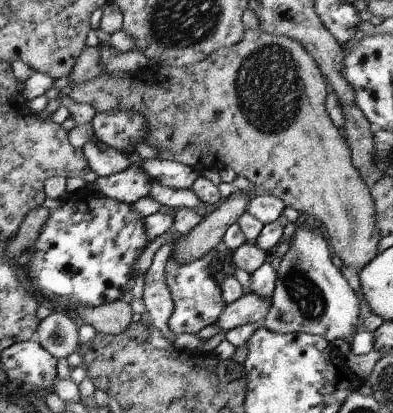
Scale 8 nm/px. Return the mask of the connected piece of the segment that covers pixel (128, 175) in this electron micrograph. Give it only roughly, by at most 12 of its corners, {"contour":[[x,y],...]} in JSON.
{"contour":[[132,165],[94,183],[101,195],[132,205],[151,181]]}

